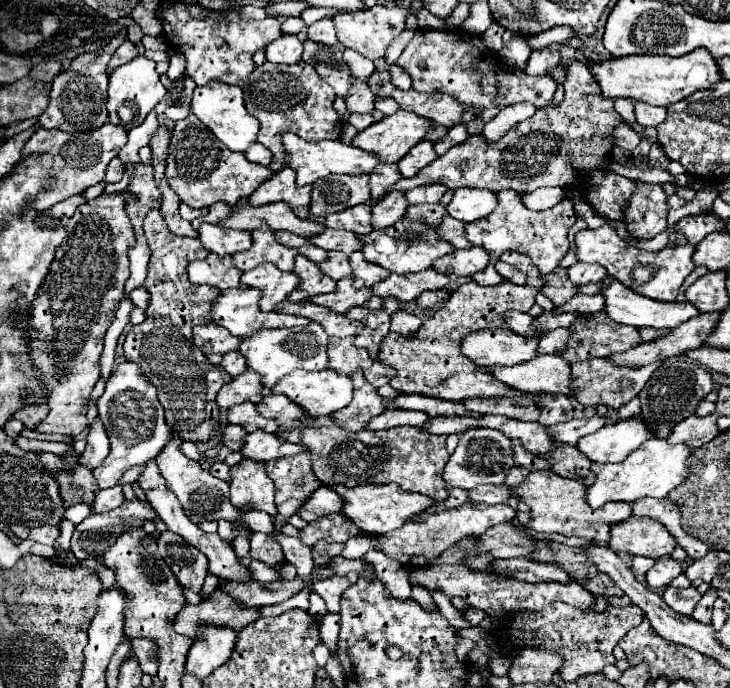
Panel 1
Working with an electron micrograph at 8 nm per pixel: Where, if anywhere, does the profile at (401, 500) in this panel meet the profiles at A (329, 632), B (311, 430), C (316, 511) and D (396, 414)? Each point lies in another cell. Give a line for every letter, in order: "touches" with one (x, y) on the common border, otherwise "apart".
A: apart
B: touches (385, 484)
C: touches (340, 496)
D: apart

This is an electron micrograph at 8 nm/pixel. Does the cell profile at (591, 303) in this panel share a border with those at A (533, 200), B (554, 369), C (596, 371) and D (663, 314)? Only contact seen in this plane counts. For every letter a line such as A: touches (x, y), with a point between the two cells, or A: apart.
A: apart
B: apart
C: apart
D: touches (605, 299)

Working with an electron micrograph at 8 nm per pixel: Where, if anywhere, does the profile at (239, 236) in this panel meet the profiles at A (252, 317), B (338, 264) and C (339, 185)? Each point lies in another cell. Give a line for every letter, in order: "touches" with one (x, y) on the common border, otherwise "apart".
A: apart
B: apart
C: apart

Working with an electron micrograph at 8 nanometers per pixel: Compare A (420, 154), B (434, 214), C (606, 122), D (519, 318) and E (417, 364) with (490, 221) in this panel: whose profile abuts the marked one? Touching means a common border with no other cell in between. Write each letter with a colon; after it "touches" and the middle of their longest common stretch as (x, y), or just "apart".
A: apart
B: apart
C: touches (511, 189)
D: apart
E: touches (528, 257)

